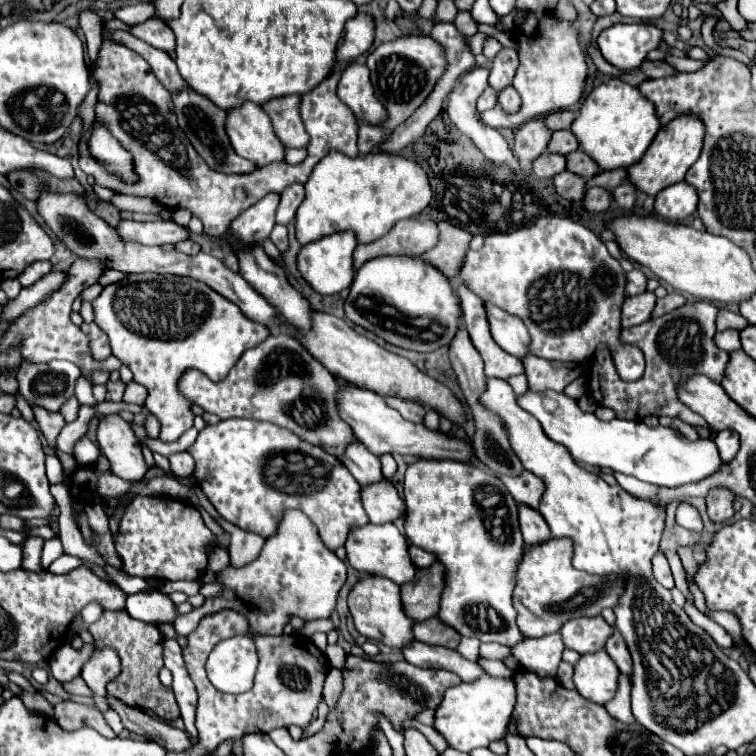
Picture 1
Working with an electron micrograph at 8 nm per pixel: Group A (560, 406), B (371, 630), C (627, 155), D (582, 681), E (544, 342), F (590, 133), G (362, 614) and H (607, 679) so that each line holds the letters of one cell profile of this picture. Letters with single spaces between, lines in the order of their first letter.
A
B G
C F
D H
E

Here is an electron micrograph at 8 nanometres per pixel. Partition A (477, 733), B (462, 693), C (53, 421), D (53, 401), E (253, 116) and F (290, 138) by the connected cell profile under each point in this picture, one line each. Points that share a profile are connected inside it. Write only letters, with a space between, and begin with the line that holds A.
A B
C
D
E
F

